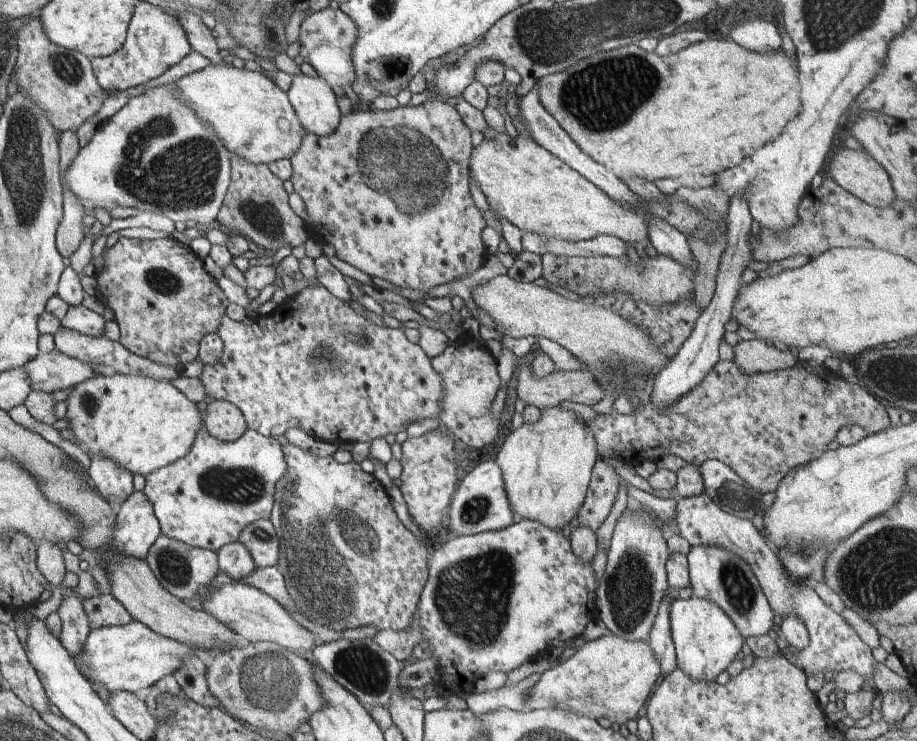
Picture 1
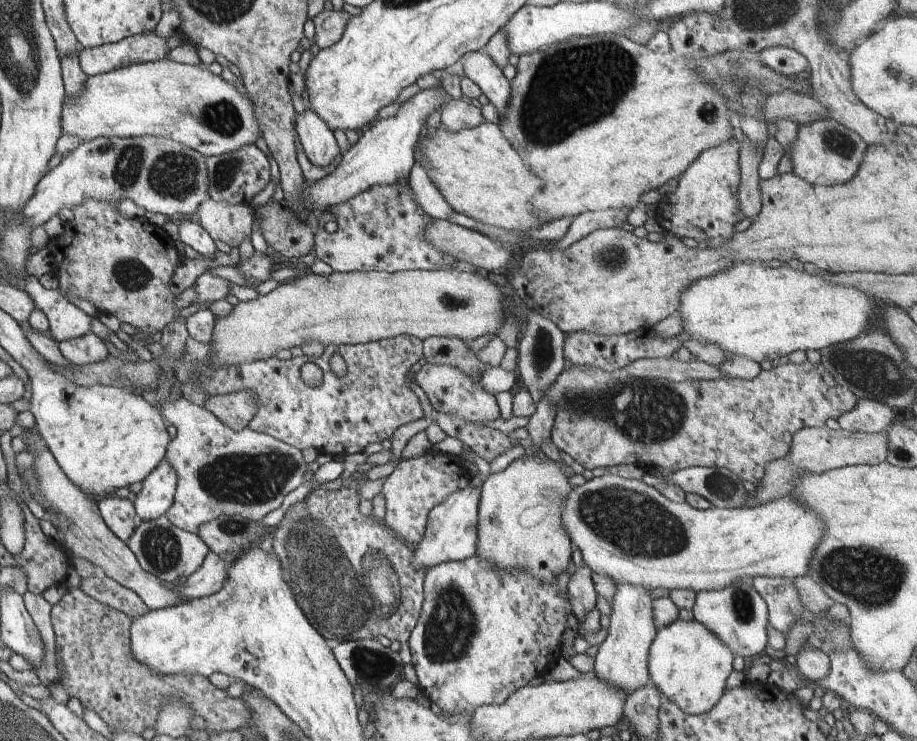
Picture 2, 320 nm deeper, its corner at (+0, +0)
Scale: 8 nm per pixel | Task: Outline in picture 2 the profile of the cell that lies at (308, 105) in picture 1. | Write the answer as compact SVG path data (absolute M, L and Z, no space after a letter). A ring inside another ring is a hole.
M307 108L295 123L304 152L314 166L326 168L341 153L333 130L314 111Z

